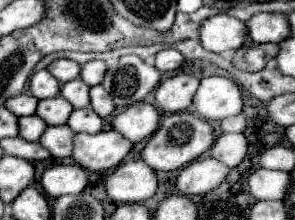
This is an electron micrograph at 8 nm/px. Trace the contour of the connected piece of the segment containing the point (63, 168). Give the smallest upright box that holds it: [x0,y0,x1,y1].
[41,164,87,198]

